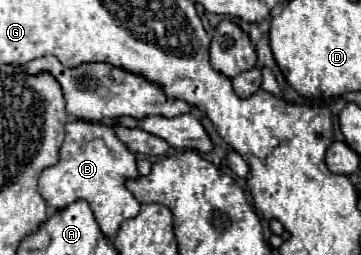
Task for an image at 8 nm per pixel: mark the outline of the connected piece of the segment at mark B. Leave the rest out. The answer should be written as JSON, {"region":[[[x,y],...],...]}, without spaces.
{"region":[[[72,121],[66,123],[66,137],[60,147],[58,163],[44,169],[40,175],[38,193],[44,197],[48,207],[56,211],[80,199],[88,201],[104,237],[112,239],[118,233],[120,223],[138,215],[140,211],[140,203],[126,187],[128,177],[138,177],[136,157],[126,149],[124,143],[118,141],[114,129],[104,123]]]}

